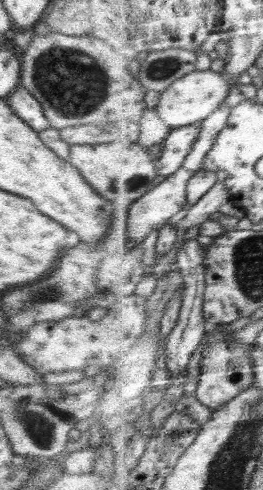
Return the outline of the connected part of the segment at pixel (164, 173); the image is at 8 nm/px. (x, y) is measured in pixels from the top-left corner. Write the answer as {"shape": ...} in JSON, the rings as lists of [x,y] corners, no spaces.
{"shape":[[[198,125],[174,128],[167,141],[158,150],[157,166],[161,179],[177,173],[196,144]]]}

